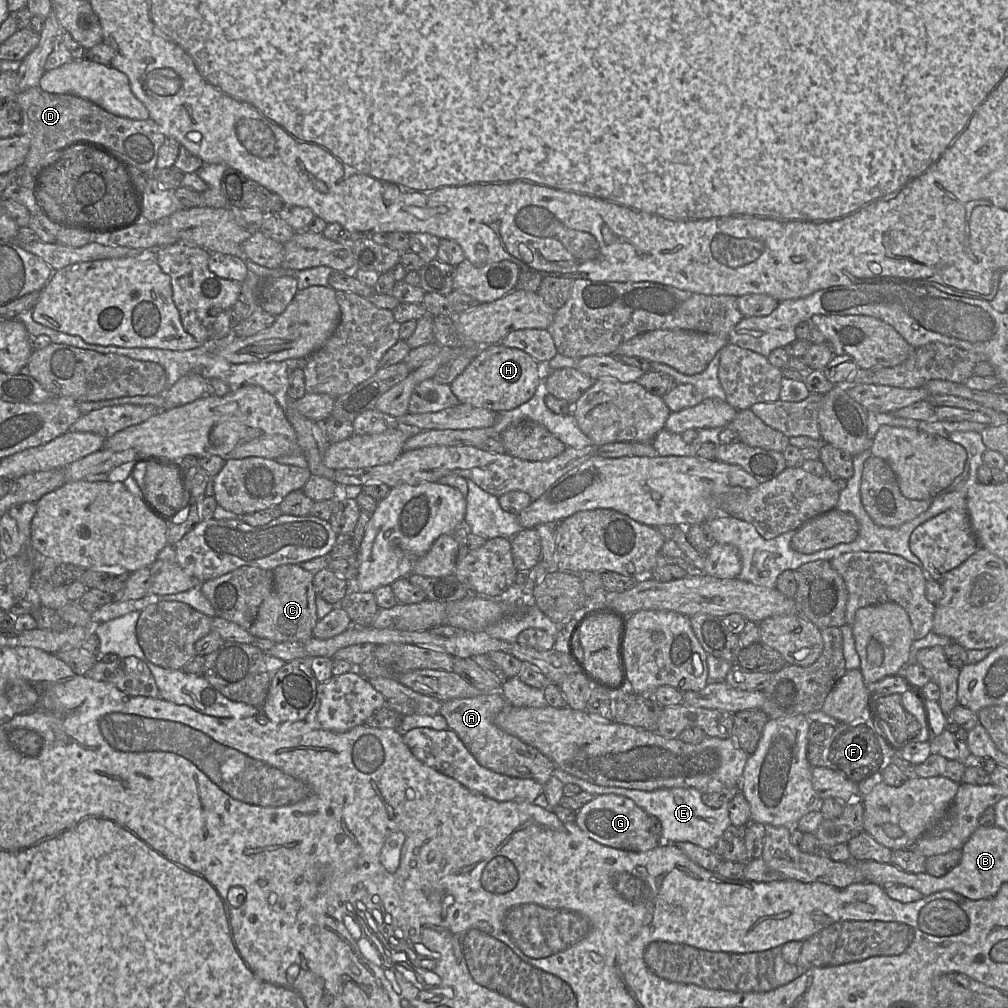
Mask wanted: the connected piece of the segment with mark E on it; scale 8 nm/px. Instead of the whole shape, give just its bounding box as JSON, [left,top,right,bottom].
[574,776,730,849]

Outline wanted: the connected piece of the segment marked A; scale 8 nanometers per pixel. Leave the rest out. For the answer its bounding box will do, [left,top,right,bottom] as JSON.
[439,692,555,785]

